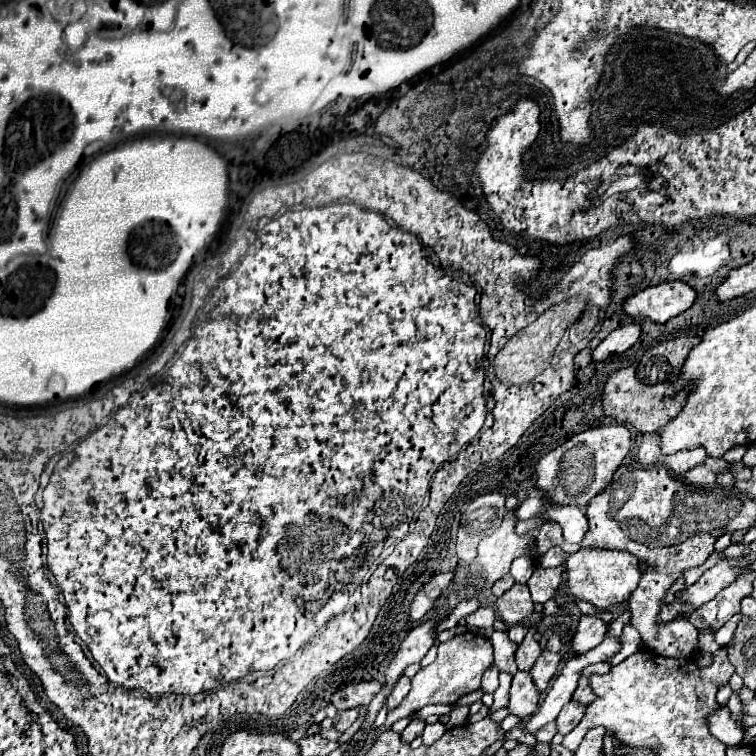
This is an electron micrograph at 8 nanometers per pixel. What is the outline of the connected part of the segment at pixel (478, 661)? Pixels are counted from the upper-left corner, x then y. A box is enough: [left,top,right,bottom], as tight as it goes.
[376,631,492,737]

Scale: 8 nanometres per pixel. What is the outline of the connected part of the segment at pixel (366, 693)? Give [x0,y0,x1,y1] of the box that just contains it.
[330,681,382,711]

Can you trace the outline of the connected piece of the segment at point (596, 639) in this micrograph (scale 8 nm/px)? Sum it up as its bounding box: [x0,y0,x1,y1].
[572,615,608,655]

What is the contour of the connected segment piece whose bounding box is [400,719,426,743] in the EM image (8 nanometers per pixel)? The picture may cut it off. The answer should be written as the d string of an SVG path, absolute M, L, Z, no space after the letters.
M414 719L414 721L410 721L410 725L400 733L400 739L404 741L404 743L410 743L410 741L414 741L418 735L422 735L422 731L424 731L424 721L420 721L420 719Z

